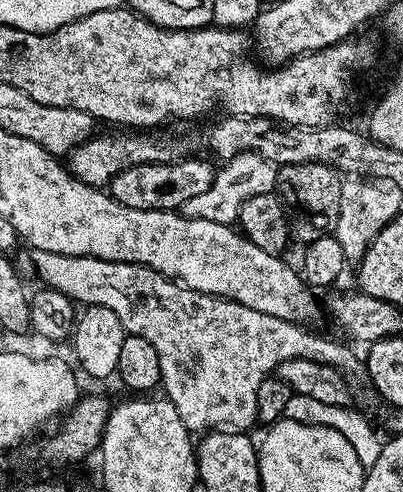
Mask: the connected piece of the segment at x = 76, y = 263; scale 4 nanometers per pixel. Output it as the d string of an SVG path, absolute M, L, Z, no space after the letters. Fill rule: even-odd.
M32 249L29 252L28 261L32 264L32 269L38 276L44 280L43 284L50 289L57 289L59 293L65 293L67 297L72 298L73 302L79 303L81 306L101 305L114 311L125 334L133 337L141 337L146 339L146 343L152 344L154 351L158 351L158 363L160 364L160 385L162 386L163 396L167 397L170 403L174 403L174 411L178 411L178 419L182 419L182 423L188 428L189 434L203 435L209 431L213 433L243 433L251 430L251 425L257 424L256 412L258 411L258 387L266 378L273 376L276 369L282 363L286 363L290 359L310 359L314 363L326 363L330 367L340 370L345 377L355 379L362 377L366 371L366 365L363 358L358 357L357 353L346 344L343 340L335 341L332 337L323 337L320 333L311 333L311 328L295 325L292 321L286 319L274 319L274 315L262 315L262 311L254 311L251 307L242 307L242 303L231 301L225 297L216 297L213 293L199 293L193 289L187 289L185 285L181 285L179 281L163 277L158 271L148 269L144 265L135 265L134 263L122 263L121 261L103 261L101 257L71 257L70 255L54 255L50 251L38 251Z

